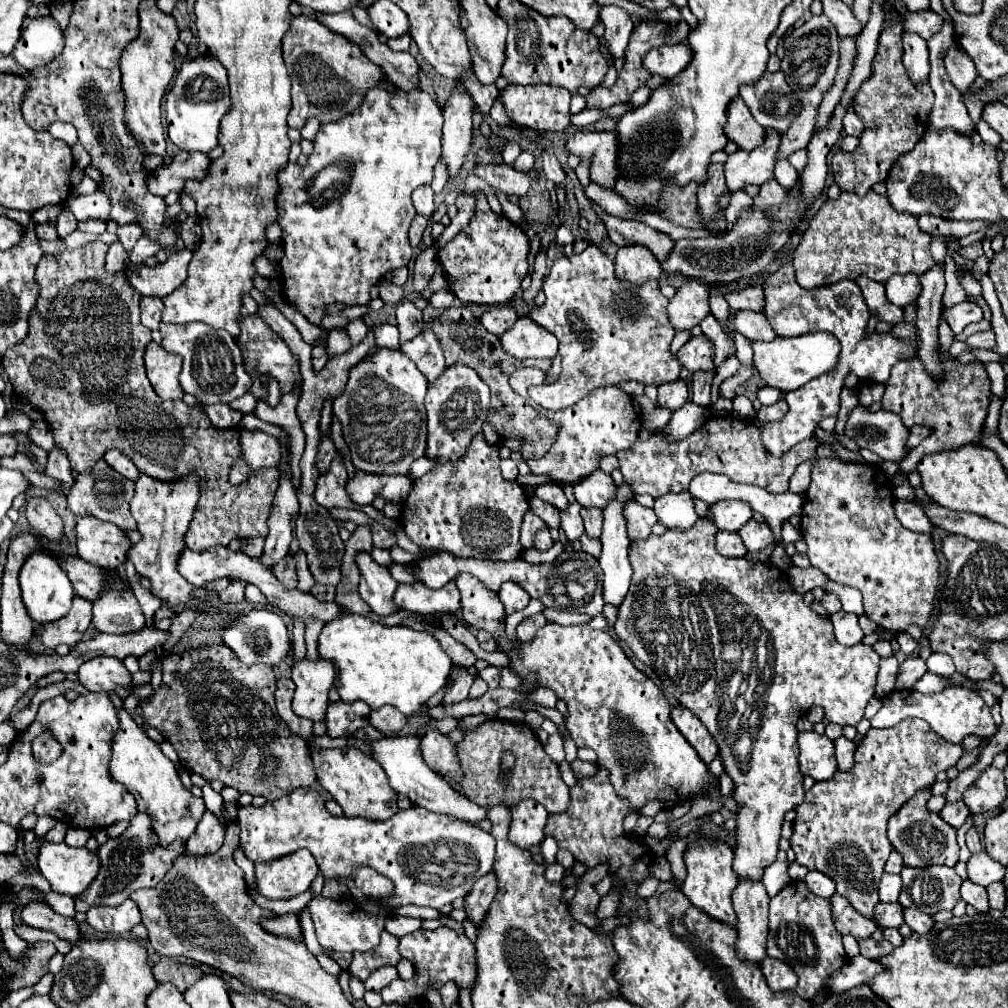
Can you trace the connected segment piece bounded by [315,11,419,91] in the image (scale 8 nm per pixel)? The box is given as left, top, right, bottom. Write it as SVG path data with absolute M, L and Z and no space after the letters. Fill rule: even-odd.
M351 11L341 13L315 13L317 21L321 21L325 27L333 29L335 33L345 35L349 41L361 45L363 53L377 61L387 73L389 79L403 91L413 89L413 81L419 81L419 65L413 59L411 53L395 53L385 43L379 41L377 33L361 23L357 23L351 15Z

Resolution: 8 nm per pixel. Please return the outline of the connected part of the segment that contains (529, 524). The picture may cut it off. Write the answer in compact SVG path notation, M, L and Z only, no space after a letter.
M529 511L525 515L523 527L521 527L521 545L523 545L523 549L531 549L531 545L535 543L535 537L533 535L537 535L543 529L549 529L547 523L541 517L537 517L533 511Z

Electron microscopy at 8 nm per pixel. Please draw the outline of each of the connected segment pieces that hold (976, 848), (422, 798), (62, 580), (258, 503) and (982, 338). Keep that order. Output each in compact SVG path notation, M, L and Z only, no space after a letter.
M971 827L971 829L967 831L965 837L967 837L967 847L969 847L971 853L979 853L979 851L983 851L983 847L981 847L981 839L979 839L979 833L977 833L975 827Z
M409 735L409 737L387 737L387 739L371 743L373 759L385 769L385 773L389 777L389 785L397 793L407 795L413 805L425 807L433 813L449 815L449 817L455 817L461 821L471 821L471 823L479 823L479 821L487 819L487 807L479 807L473 801L469 801L465 795L453 791L445 781L441 781L441 777L437 777L437 773L431 771L431 767L423 761L419 745L421 745L419 735L415 735L415 737L413 735Z
M43 551L33 553L21 567L19 583L21 583L21 591L23 591L23 603L25 603L27 613L33 621L37 621L37 623L57 621L71 609L73 585L53 555L43 553Z
M93 241L93 243L85 243L83 247L75 249L75 251L63 251L59 259L53 259L53 255L45 255L39 265L37 265L37 271L35 271L35 281L37 285L41 287L41 297L37 301L37 309L33 311L33 317L29 321L29 337L25 337L25 341L21 345L15 345L13 349L9 349L3 357L3 367L5 367L5 373L9 375L9 381L11 385L17 389L17 391L23 391L25 397L29 397L33 401L33 405L45 415L47 423L51 425L53 429L53 439L55 439L55 445L59 449L63 449L67 453L67 459L71 463L71 469L75 473L89 473L93 469L93 465L109 451L109 449L119 449L123 455L127 455L135 467L149 475L149 477L155 477L159 481L177 481L181 477L187 477L189 473L197 473L199 475L199 489L201 489L201 495L199 495L199 501L197 501L197 507L195 507L195 513L193 513L193 519L189 523L189 529L185 533L185 545L187 549L191 551L207 551L215 545L227 545L231 539L251 539L251 537L267 537L269 533L269 515L273 511L273 499L275 499L275 493L277 493L277 487L279 487L279 471L277 467L261 467L259 471L253 471L249 473L249 479L245 483L239 483L239 485L231 485L229 483L229 471L233 469L233 465L237 463L237 459L241 459L241 443L239 443L239 431L237 429L215 429L209 421L209 417L205 415L205 411L201 409L195 409L195 407L189 407L185 405L181 399L177 401L161 401L161 397L157 397L157 393L153 391L149 379L147 379L147 373L145 373L145 365L143 365L143 353L145 353L145 347L151 343L151 331L145 329L139 321L139 299L141 295L133 289L133 285L129 283L125 271L117 271L117 273L109 273L105 269L105 255L107 255L107 245L105 243L99 243L99 241Z
M983 331L983 333L975 333L967 339L967 345L971 347L979 347L979 349L993 349L995 345L995 333L993 331Z

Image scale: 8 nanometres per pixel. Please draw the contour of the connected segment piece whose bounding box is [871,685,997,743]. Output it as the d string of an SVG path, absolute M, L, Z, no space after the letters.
M951 685L939 693L933 695L923 695L917 691L893 691L887 697L881 699L881 709L877 711L877 715L871 719L873 727L885 729L885 727L893 727L897 723L901 723L901 719L907 717L919 717L923 721L929 723L929 727L943 737L947 743L961 743L967 735L979 735L979 737L991 737L997 729L993 723L993 717L989 713L989 707L983 703L983 699L959 685Z

